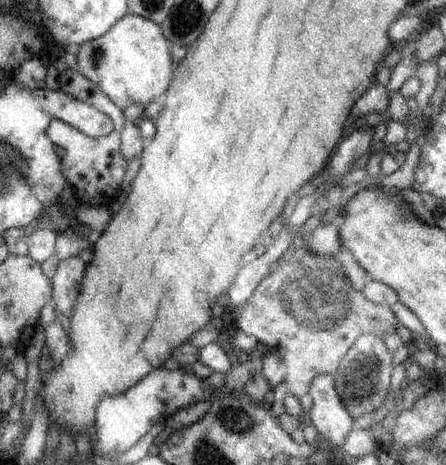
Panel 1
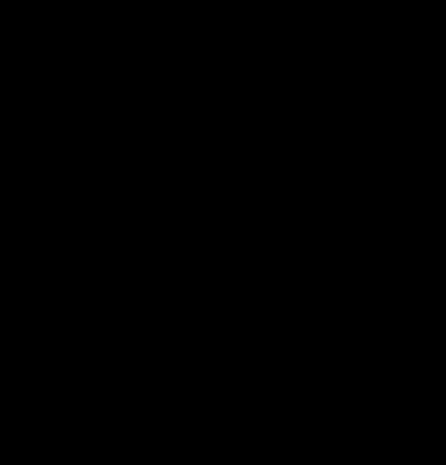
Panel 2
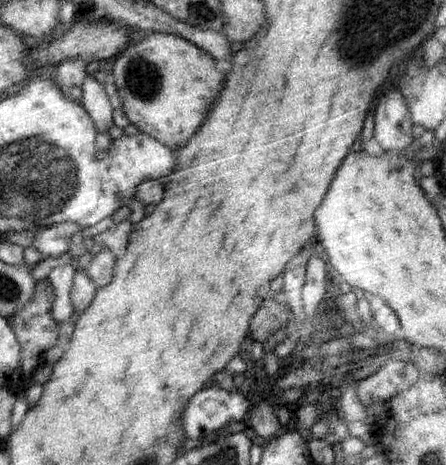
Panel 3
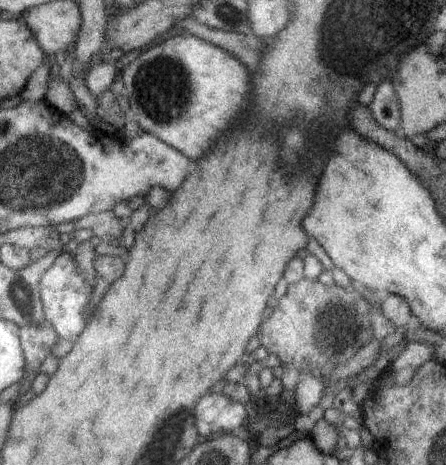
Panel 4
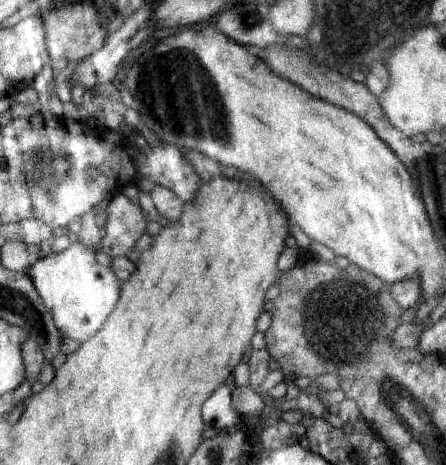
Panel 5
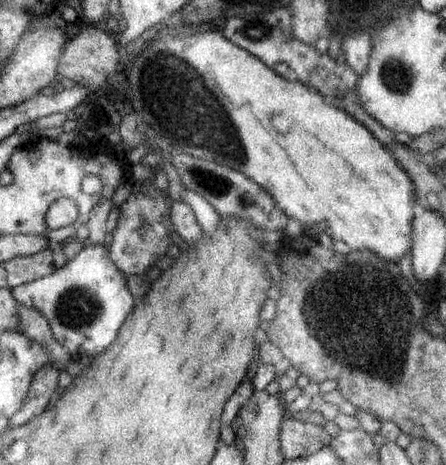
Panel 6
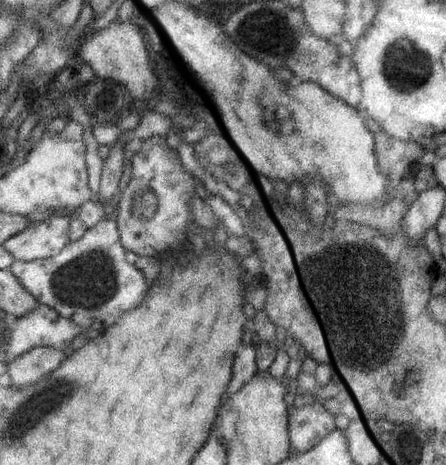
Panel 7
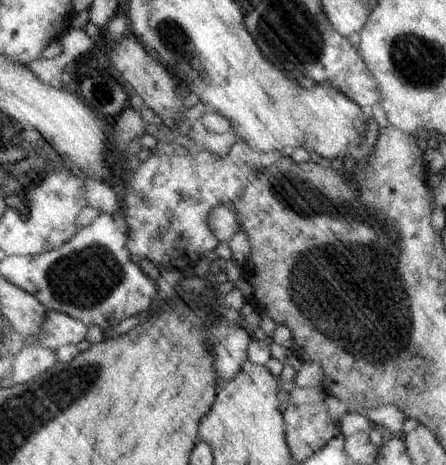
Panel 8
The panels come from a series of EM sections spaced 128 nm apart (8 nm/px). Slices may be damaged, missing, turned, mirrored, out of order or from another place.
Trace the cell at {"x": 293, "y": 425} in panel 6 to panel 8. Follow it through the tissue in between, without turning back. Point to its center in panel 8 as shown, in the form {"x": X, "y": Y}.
{"x": 307, "y": 428}

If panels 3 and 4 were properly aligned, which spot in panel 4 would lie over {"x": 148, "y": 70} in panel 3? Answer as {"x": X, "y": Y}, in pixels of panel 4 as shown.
{"x": 151, "y": 73}

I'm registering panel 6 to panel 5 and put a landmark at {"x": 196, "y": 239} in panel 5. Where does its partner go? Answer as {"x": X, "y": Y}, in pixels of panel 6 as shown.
{"x": 199, "y": 248}

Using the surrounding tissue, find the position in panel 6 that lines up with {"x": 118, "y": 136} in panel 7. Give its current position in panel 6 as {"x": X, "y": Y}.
{"x": 113, "y": 154}

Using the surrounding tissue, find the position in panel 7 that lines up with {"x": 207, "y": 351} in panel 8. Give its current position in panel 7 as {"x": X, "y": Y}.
{"x": 213, "y": 349}

